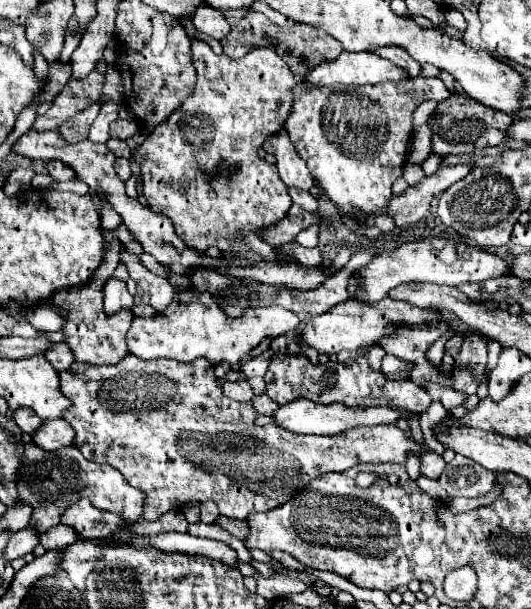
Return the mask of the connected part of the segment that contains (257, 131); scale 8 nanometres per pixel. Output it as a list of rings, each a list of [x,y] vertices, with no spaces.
[[[192,39],[192,57],[198,73],[192,97],[162,123],[164,129],[156,127],[144,145],[134,151],[134,159],[140,161],[148,207],[154,213],[166,215],[176,235],[190,249],[206,253],[208,247],[218,247],[228,267],[252,267],[260,261],[278,265],[296,263],[296,257],[282,253],[260,237],[262,229],[284,219],[292,199],[284,183],[280,183],[280,175],[276,175],[276,165],[258,157],[262,143],[284,127],[292,111],[292,89],[296,87],[292,71],[284,59],[270,49],[254,49],[240,59],[230,59],[226,55],[216,55],[210,45]]]

